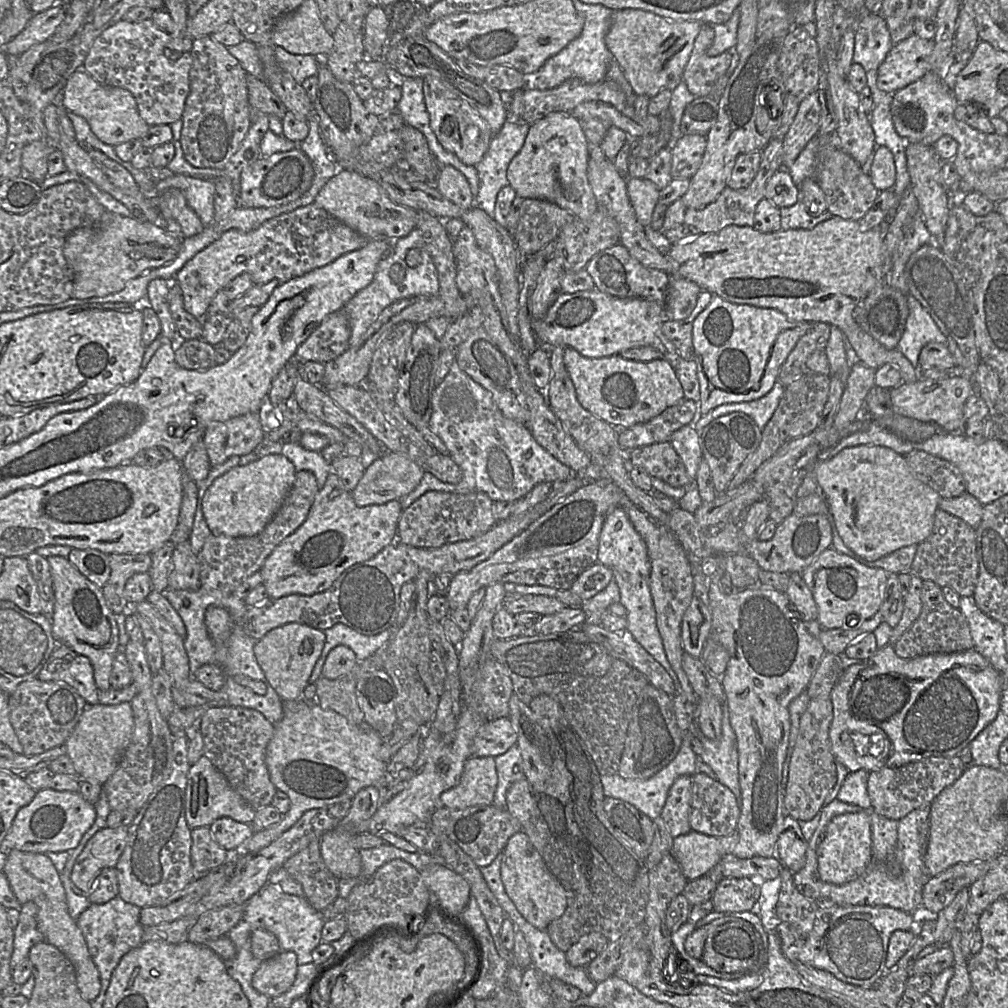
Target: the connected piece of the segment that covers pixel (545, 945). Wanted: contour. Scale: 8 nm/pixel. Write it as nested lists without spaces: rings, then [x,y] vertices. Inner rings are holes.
[[[501,852],[490,865],[481,868],[481,873],[489,889],[502,907],[506,918],[510,919],[515,925],[515,928],[520,930],[524,934],[530,947],[532,966],[548,979],[557,978],[567,984],[573,985],[580,989],[582,994],[585,996],[592,994],[596,988],[596,983],[590,979],[587,972],[587,968],[571,966],[566,958],[566,952],[563,952],[556,947],[556,945],[552,942],[547,930],[540,930],[534,927],[517,910],[515,904],[507,895],[504,884],[501,879],[502,859],[503,852]]]

